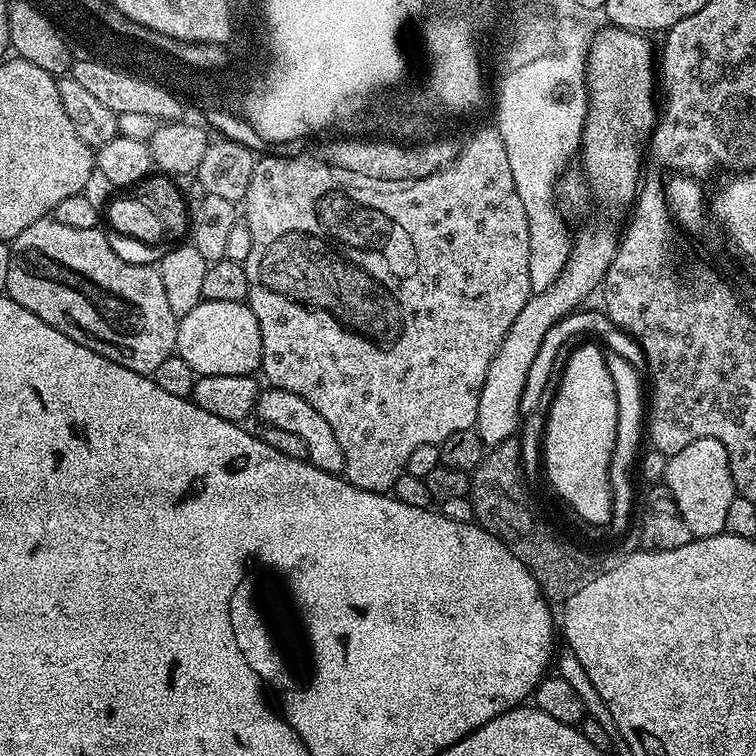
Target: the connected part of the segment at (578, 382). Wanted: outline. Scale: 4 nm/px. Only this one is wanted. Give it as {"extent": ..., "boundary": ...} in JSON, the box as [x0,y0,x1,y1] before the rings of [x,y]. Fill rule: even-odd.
{"extent":[542,344,618,526],"boundary":[[[584,344],[570,352],[558,376],[560,389],[548,412],[548,428],[546,424],[542,432],[542,472],[548,475],[553,490],[572,507],[578,519],[608,526],[612,522],[612,487],[608,471],[618,430],[614,378],[610,378],[603,347]]]}

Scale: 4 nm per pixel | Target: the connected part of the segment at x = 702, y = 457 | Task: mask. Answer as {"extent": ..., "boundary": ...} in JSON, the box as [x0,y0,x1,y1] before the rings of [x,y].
{"extent":[662,438,738,537],"boundary":[[[698,438],[698,442],[690,442],[690,446],[668,457],[662,484],[670,490],[674,502],[678,502],[678,510],[693,537],[719,536],[724,532],[726,513],[738,493],[730,474],[726,446],[718,438]]]}

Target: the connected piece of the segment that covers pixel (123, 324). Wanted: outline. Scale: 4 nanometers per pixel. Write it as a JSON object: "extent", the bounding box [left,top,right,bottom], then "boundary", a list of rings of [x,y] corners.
{"extent":[6,218,178,374],"boundary":[[[51,218],[34,222],[34,226],[26,226],[26,230],[22,230],[22,234],[18,234],[10,244],[12,253],[10,254],[10,270],[6,274],[6,295],[14,302],[18,302],[18,306],[30,310],[30,314],[42,318],[46,326],[54,326],[54,330],[66,334],[66,338],[74,338],[74,342],[94,350],[94,354],[102,354],[102,358],[110,358],[110,362],[118,362],[118,366],[126,366],[126,370],[151,374],[154,370],[158,370],[160,363],[166,362],[166,358],[170,358],[176,352],[178,318],[174,310],[170,310],[170,302],[166,299],[166,289],[162,287],[159,267],[152,265],[151,268],[148,264],[131,264],[130,261],[123,260],[100,231],[99,227],[90,230],[73,230],[72,227],[62,226],[62,222]]]}

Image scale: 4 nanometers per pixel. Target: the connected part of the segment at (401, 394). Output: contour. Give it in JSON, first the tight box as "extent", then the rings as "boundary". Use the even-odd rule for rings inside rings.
{"extent":[242,126,534,494],"boundary":[[[480,126],[476,130],[478,134],[472,136],[472,140],[468,140],[468,145],[464,148],[464,156],[460,156],[460,164],[456,164],[456,168],[452,168],[452,172],[448,172],[448,176],[436,176],[436,180],[424,180],[424,184],[416,184],[416,188],[408,188],[408,192],[396,192],[396,196],[364,196],[364,192],[358,192],[356,198],[362,200],[362,202],[358,202],[352,196],[344,194],[342,190],[334,188],[334,202],[322,202],[322,206],[316,206],[314,204],[316,196],[332,184],[331,175],[324,168],[312,168],[312,164],[292,164],[292,160],[276,160],[271,154],[264,154],[257,159],[254,174],[250,177],[250,190],[246,190],[242,201],[242,219],[250,226],[252,235],[250,258],[243,263],[248,283],[246,303],[252,309],[254,318],[258,318],[258,330],[262,334],[262,358],[260,359],[262,373],[264,372],[265,378],[268,379],[267,383],[271,387],[290,390],[290,394],[298,394],[298,398],[306,398],[306,402],[310,402],[310,406],[314,406],[314,410],[318,410],[318,414],[322,414],[322,418],[326,418],[330,430],[334,430],[334,438],[338,438],[338,446],[342,446],[343,475],[354,487],[367,492],[384,494],[391,490],[398,477],[405,475],[406,458],[410,458],[410,453],[417,446],[423,444],[441,445],[446,438],[449,438],[450,434],[455,434],[458,430],[472,428],[475,425],[478,414],[478,398],[482,394],[482,382],[486,382],[486,370],[490,370],[490,362],[494,358],[494,354],[498,354],[498,350],[502,346],[502,338],[506,338],[506,330],[510,330],[510,326],[514,323],[514,318],[518,318],[522,306],[526,306],[526,302],[534,295],[530,284],[532,240],[528,215],[526,210],[522,210],[522,198],[518,198],[518,190],[514,186],[514,174],[510,174],[510,158],[506,154],[506,146],[502,146],[502,138],[495,127]]]}

